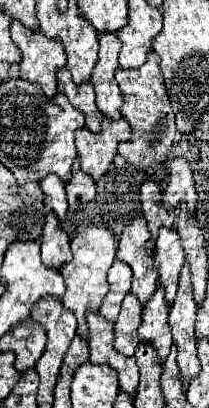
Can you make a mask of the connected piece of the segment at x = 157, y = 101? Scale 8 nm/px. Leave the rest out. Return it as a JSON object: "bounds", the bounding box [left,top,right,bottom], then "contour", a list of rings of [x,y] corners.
{"bounds":[115,50,175,182],"contour":[[[151,50],[151,54],[147,56],[147,62],[141,68],[135,68],[135,70],[119,68],[115,74],[115,80],[123,92],[121,114],[131,124],[131,130],[133,130],[131,140],[119,144],[117,150],[131,166],[149,174],[153,180],[163,182],[165,174],[159,174],[159,172],[171,152],[171,144],[175,136],[175,114],[167,98],[167,90],[165,90],[163,74],[159,66],[159,56],[153,54]]]}

